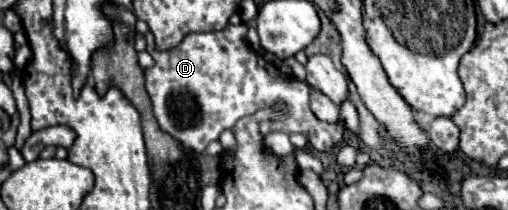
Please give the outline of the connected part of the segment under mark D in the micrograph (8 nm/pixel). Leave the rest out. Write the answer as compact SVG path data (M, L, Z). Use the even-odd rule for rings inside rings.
M228 24L224 30L218 32L192 32L188 34L178 46L170 50L156 50L154 36L148 32L148 52L156 60L156 64L146 70L146 90L152 98L154 116L164 132L174 136L182 146L204 152L206 146L218 140L220 132L232 128L242 116L250 116L260 108L274 106L276 98L272 94L272 76L266 70L267 63L261 55L250 50L248 42L244 40L248 31L246 24L232 26Z

